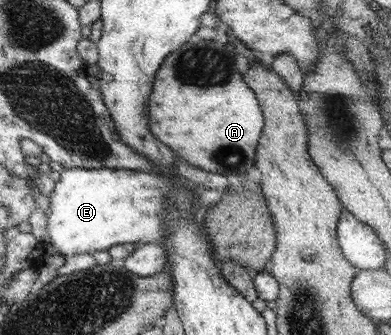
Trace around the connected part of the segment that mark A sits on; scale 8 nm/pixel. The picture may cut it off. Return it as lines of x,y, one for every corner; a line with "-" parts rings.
192,38
167,56
156,75
156,92
152,92
152,134
192,166
227,176
232,188
254,189
261,186
263,175
257,167
256,155
266,120
257,92
248,88
244,74
234,64
233,48
216,41

